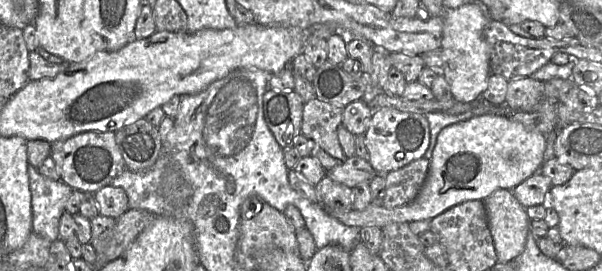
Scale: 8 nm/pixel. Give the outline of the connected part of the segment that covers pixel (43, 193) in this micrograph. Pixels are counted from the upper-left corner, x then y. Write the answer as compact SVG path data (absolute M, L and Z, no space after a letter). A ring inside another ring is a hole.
M30 164L28 175L33 232L54 242L59 238L60 218L73 188L61 180L44 177Z

